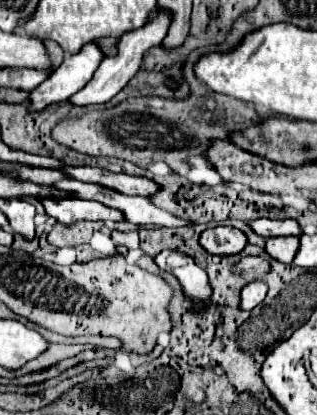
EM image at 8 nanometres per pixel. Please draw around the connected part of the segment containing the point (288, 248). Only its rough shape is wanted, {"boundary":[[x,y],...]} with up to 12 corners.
{"boundary":[[269,237],[265,251],[281,263],[291,263],[299,237]]}

